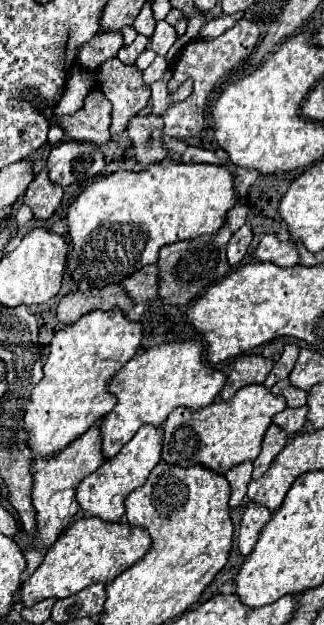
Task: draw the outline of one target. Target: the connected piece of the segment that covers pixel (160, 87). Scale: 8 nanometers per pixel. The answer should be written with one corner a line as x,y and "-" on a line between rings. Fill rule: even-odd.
167,70
167,74
161,80
151,84
151,92
153,92
151,94
151,102
153,102
153,114
155,116
161,116
169,108
169,104
171,104
171,94
167,90
169,76
171,76
171,70

